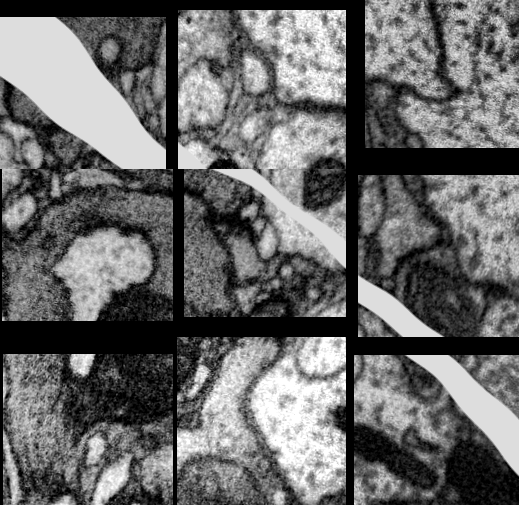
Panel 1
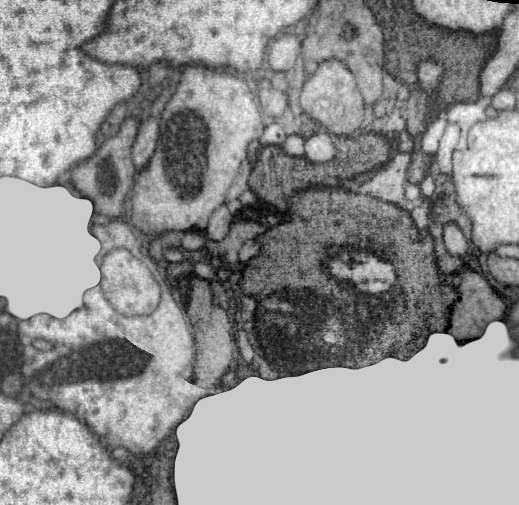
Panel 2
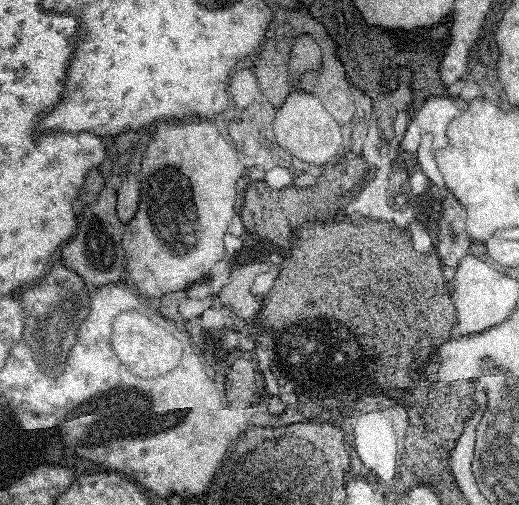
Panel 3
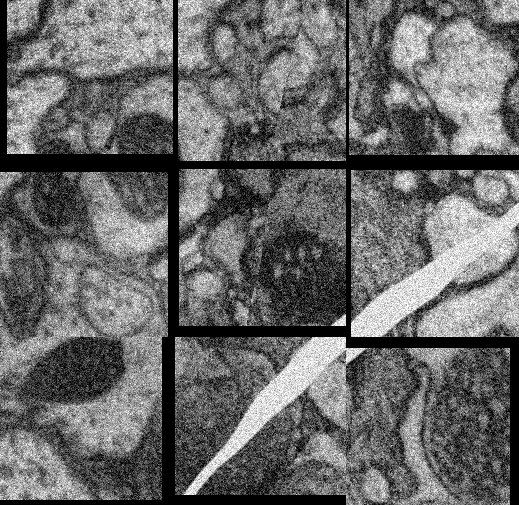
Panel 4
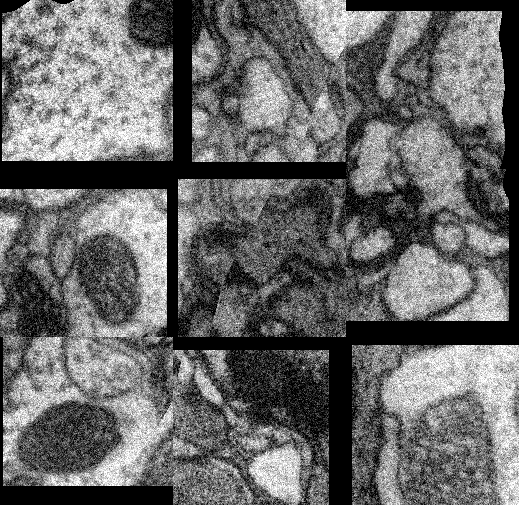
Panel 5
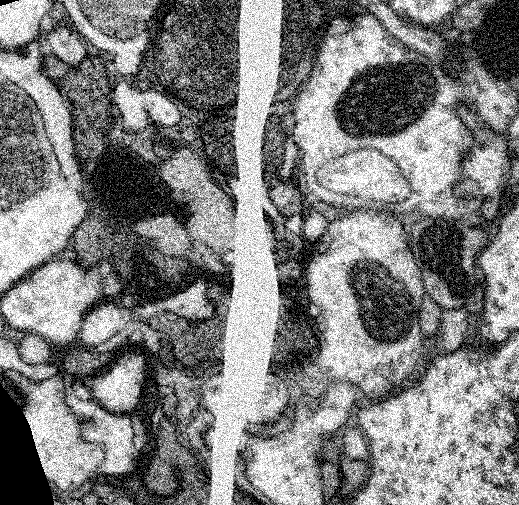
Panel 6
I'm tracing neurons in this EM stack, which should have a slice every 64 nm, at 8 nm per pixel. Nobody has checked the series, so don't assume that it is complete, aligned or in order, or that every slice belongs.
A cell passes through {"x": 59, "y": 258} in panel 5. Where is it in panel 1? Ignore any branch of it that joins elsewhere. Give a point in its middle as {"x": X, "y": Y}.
{"x": 371, "y": 207}

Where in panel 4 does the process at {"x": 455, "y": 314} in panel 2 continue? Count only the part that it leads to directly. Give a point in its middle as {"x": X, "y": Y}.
{"x": 460, "y": 233}

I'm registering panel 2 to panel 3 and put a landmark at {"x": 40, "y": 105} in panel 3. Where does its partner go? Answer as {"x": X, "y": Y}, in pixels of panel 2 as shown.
{"x": 77, "y": 27}

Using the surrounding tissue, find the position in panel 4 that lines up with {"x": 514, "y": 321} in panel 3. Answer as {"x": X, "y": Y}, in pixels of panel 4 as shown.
{"x": 514, "y": 275}

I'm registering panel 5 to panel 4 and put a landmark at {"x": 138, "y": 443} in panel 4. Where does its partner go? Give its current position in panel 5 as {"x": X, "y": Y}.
{"x": 141, "y": 478}

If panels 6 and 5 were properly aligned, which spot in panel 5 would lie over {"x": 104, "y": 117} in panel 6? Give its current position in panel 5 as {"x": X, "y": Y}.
{"x": 313, "y": 475}

